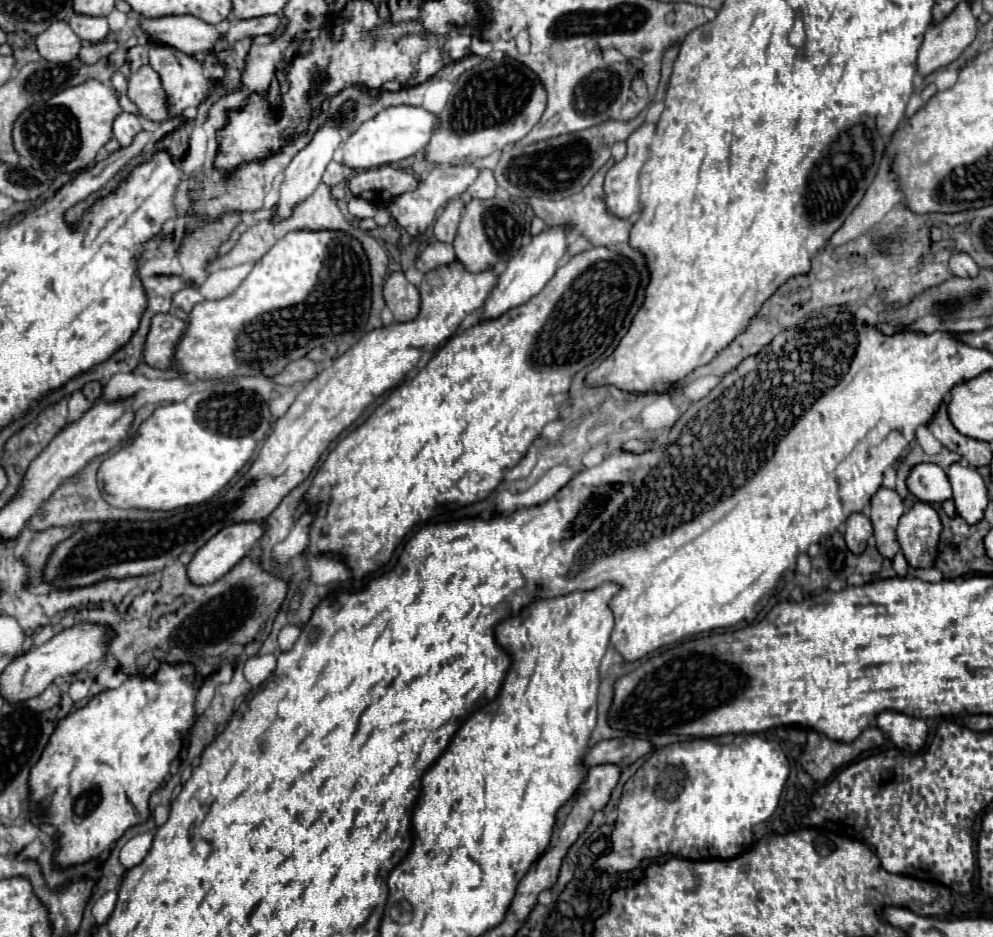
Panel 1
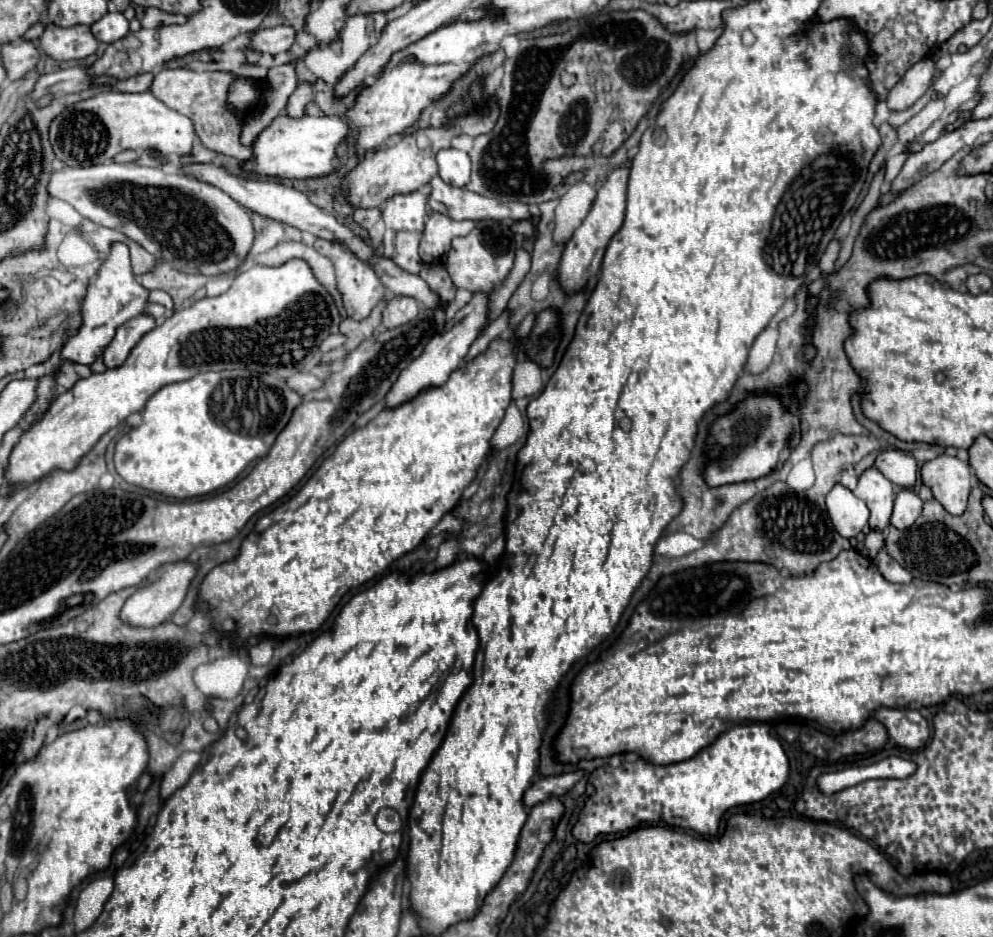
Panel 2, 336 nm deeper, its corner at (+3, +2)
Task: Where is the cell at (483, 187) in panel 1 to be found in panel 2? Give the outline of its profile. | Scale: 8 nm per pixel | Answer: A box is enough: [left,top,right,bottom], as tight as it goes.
[435,147,471,187]

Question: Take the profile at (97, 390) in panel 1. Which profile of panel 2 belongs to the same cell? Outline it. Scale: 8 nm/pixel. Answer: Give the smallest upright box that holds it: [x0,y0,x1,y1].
[55,363,79,389]

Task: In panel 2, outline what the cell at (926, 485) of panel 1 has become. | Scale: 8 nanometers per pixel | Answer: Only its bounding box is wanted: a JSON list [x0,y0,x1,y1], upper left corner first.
[875,449,917,487]

